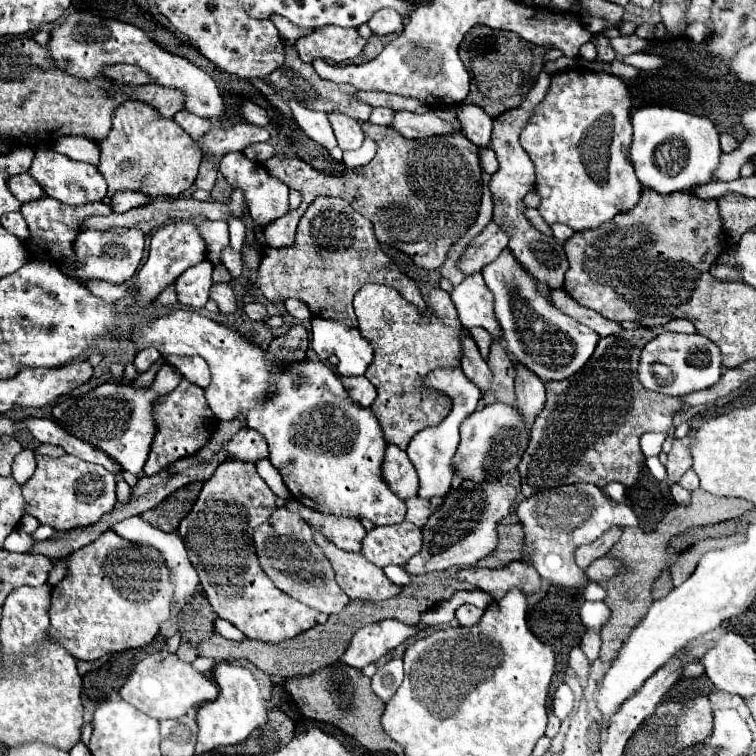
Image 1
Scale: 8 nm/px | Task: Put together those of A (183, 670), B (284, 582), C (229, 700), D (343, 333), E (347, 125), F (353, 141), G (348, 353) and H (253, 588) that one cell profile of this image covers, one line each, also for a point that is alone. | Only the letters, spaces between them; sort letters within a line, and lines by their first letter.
A
B
C
D G
E F
H

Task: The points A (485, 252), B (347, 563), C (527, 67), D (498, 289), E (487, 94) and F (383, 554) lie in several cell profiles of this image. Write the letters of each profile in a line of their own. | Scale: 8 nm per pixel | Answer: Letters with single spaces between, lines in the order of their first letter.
A
B
C E
D
F

